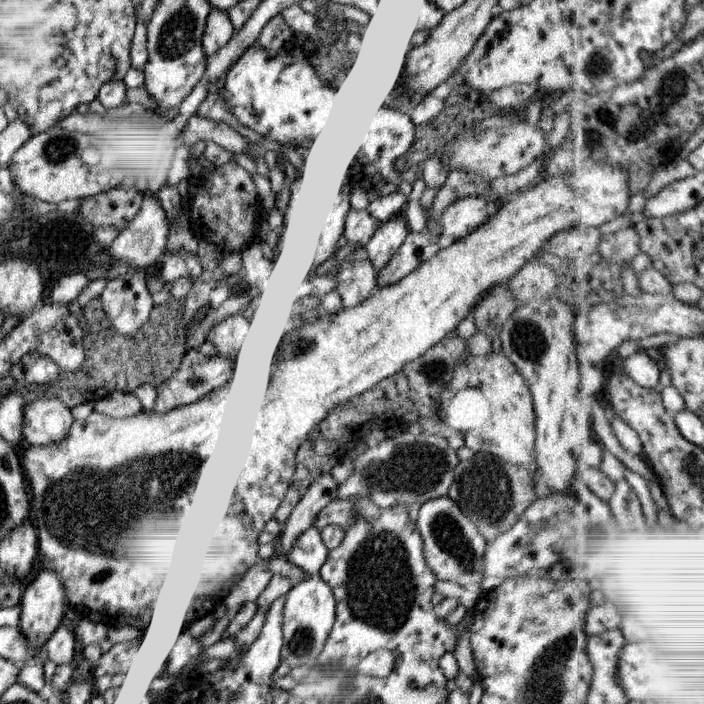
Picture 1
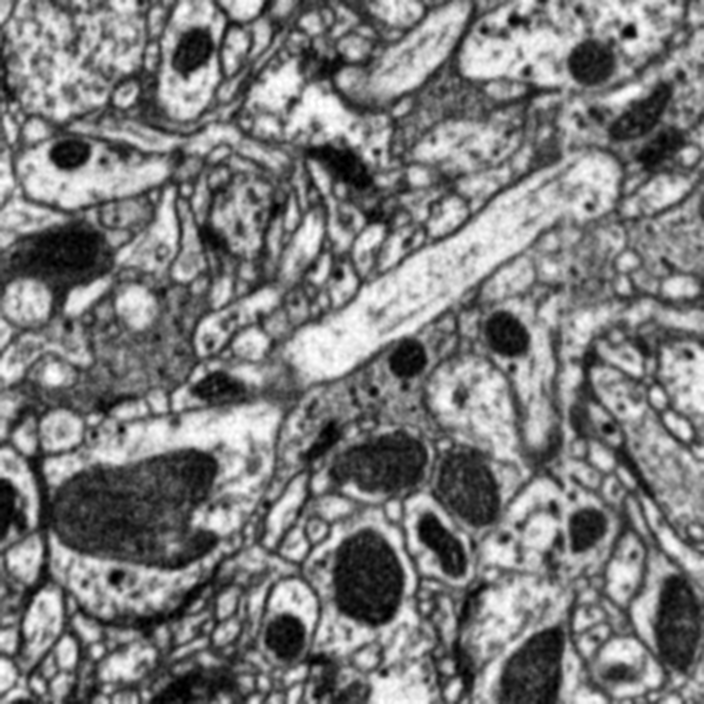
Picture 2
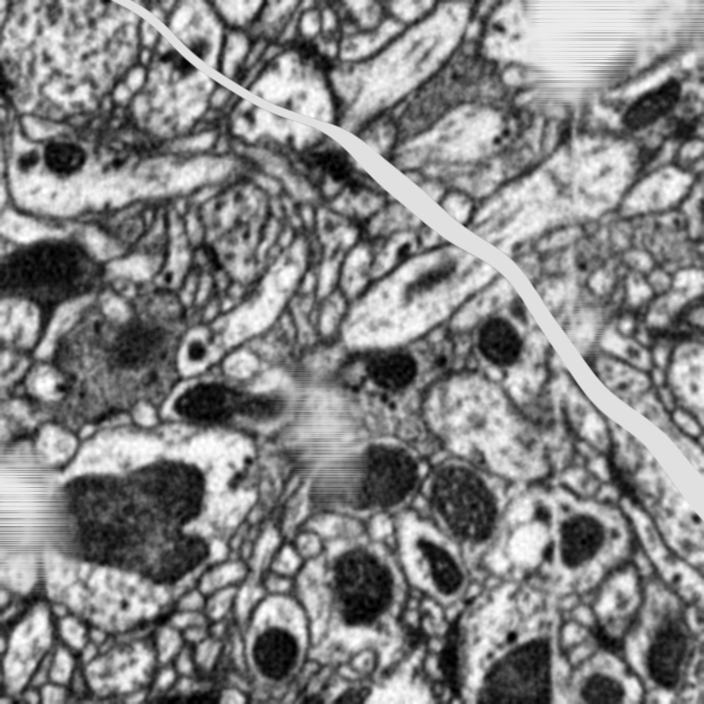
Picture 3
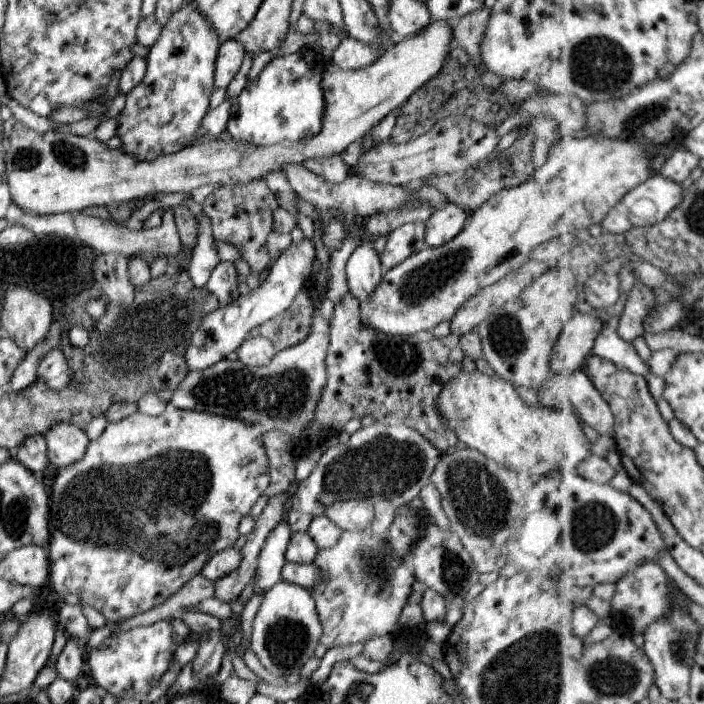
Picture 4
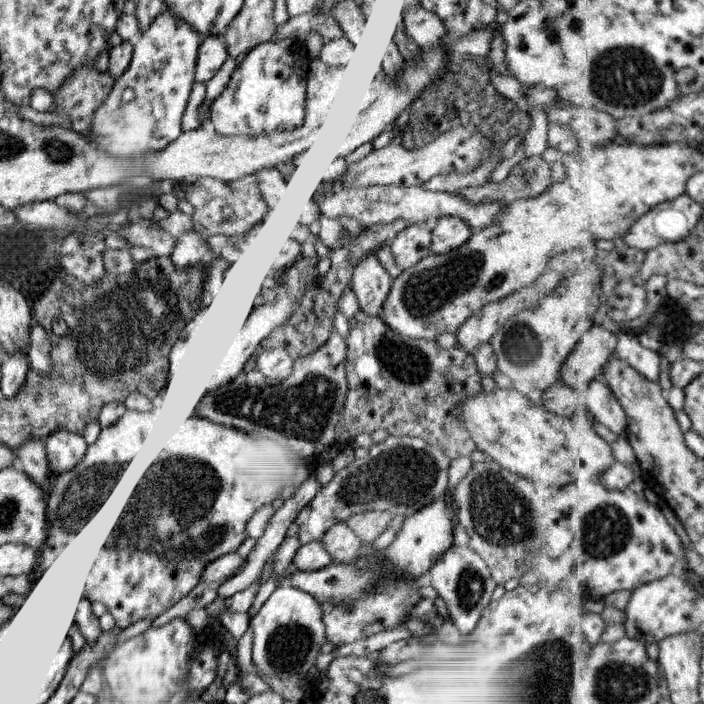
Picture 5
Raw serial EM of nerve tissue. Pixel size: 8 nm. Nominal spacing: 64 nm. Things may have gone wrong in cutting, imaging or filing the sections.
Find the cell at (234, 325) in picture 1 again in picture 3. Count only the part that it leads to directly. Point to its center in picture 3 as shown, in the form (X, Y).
(241, 366)

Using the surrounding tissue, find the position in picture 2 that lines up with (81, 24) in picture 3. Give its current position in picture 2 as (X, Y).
(83, 21)

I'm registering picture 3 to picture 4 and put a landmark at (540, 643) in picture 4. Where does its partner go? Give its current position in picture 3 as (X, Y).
(530, 655)

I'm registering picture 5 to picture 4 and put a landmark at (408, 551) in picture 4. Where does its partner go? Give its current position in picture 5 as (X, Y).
(423, 559)

